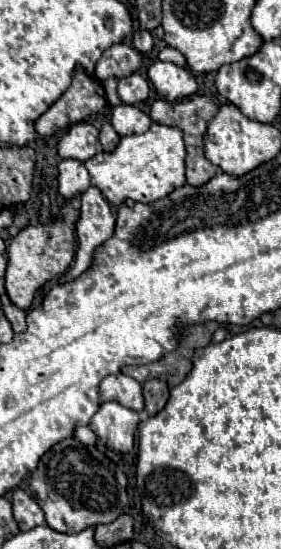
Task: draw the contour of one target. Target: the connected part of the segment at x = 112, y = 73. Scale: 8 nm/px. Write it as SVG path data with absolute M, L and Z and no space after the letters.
M125 43L113 45L99 59L99 65L97 65L99 69L95 69L95 75L99 79L127 77L129 73L133 73L141 67L141 59L143 59L143 55L135 47L125 45Z

